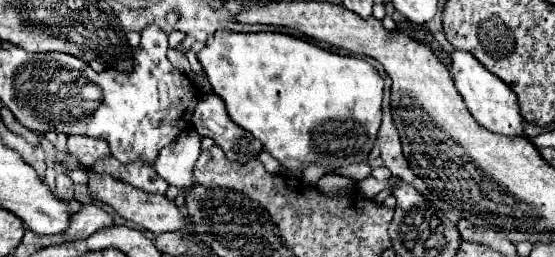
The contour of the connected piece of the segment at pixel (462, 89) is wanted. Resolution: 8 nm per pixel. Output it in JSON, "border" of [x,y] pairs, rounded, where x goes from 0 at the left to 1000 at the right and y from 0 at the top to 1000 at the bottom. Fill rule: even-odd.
{"border":[[[814,198],[814,300],[822,323],[825,362],[840,393],[840,416],[854,447],[854,463],[901,525],[937,525],[941,518],[941,447],[933,424],[933,385],[930,362],[901,315],[890,284],[883,284],[865,237],[858,237],[843,198]]]}

